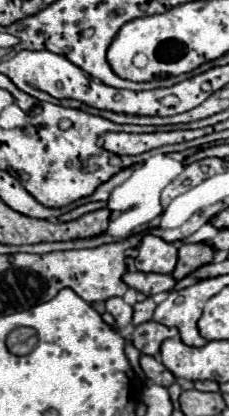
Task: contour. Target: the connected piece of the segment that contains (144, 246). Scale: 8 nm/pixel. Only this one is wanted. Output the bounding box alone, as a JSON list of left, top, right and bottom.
[135,234,177,274]

